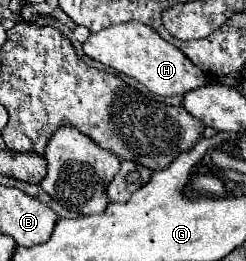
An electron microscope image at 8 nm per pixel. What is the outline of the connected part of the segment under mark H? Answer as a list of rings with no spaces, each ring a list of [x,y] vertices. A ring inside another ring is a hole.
[[[121,23],[99,33],[91,33],[89,39],[83,43],[83,49],[91,59],[97,59],[107,67],[113,67],[137,79],[151,93],[161,97],[185,95],[187,91],[209,83],[207,75],[197,65],[193,65],[181,49],[167,45],[167,41],[163,41],[149,25],[143,23]]]

